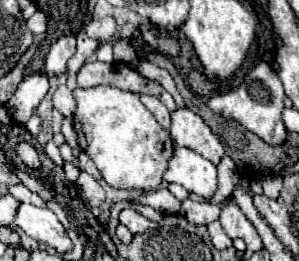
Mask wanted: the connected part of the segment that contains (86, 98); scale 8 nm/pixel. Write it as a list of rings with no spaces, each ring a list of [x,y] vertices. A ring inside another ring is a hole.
[[[113,86],[75,88],[73,96],[77,102],[75,132],[79,146],[91,156],[103,180],[121,190],[155,190],[173,154],[173,142],[169,132],[141,104],[139,96]]]

